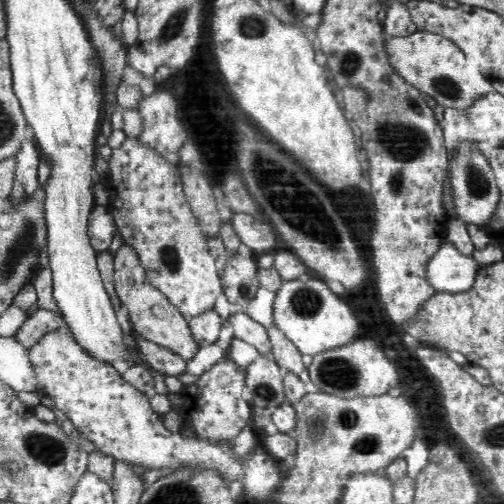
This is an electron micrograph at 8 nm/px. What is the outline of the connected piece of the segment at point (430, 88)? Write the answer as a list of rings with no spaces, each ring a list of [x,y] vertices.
[[[416,31],[404,38],[389,38],[385,43],[390,65],[403,76],[407,83],[414,85],[427,99],[437,102],[439,108],[450,106],[466,110],[479,97],[494,91],[493,82],[486,79],[475,64],[466,59],[466,55],[451,40],[441,34]]]

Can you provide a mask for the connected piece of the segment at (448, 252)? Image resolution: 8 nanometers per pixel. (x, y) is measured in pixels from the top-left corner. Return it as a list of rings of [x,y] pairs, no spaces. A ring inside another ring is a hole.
[[[446,238],[429,266],[426,266],[426,274],[436,292],[462,293],[473,288],[479,266],[472,257],[460,254]]]

